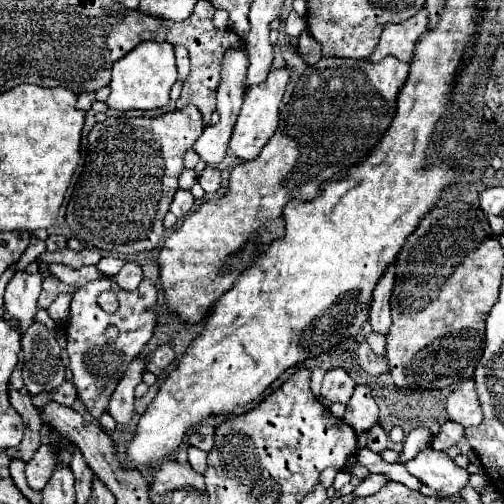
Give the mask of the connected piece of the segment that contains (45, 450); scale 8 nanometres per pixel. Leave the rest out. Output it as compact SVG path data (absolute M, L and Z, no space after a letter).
M40 445L40 449L34 453L34 457L26 463L24 473L26 473L28 487L34 491L42 491L58 461L70 463L70 453L66 451L66 447L62 447L60 453L54 453L48 445Z

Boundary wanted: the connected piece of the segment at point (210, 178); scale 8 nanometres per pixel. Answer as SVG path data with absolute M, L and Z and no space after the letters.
M206 167L206 169L202 171L202 175L198 177L198 183L202 185L202 189L204 189L206 193L214 193L214 191L220 187L220 181L222 181L220 171L214 169L214 167Z

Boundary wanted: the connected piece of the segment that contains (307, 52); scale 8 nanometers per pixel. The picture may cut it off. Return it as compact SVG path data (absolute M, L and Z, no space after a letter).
M304 29L304 31L300 33L298 51L300 51L302 59L304 59L308 65L314 65L314 63L320 61L320 57L322 57L322 53L320 53L320 45L314 41L314 37L308 33L308 29Z

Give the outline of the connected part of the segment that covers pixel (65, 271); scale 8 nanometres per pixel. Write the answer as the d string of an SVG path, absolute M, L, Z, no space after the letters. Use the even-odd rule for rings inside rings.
M52 263L52 265L50 265L50 273L56 275L58 279L62 279L64 283L74 285L76 289L80 289L80 287L86 285L88 281L104 279L104 273L100 273L98 267L94 267L94 265L82 267L82 269L70 269L70 267L66 267L66 265L56 265L56 263Z

